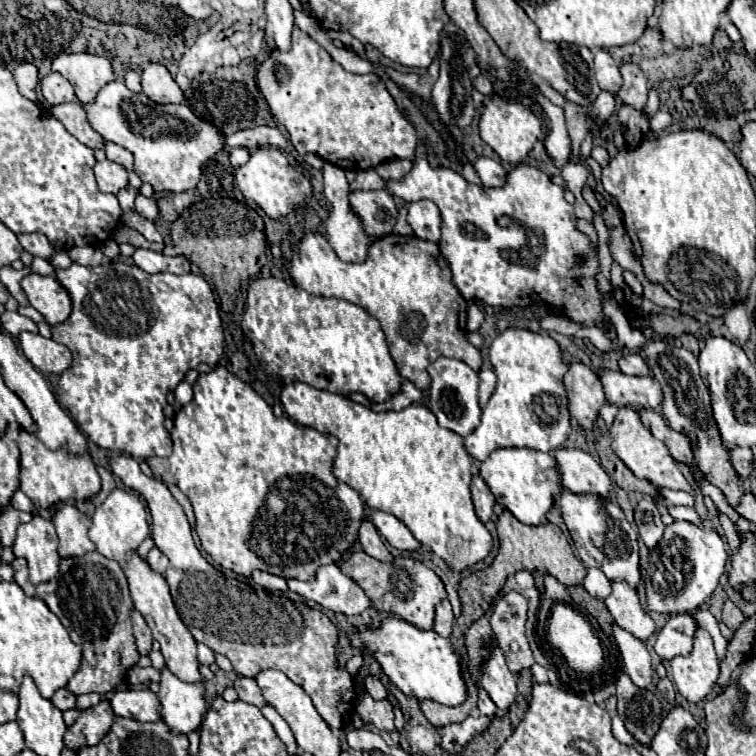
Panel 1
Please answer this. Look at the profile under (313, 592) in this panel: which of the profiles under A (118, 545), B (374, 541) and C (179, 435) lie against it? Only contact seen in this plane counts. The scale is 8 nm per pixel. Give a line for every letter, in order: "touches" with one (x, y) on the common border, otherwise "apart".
A: apart
B: apart
C: touches (314, 573)

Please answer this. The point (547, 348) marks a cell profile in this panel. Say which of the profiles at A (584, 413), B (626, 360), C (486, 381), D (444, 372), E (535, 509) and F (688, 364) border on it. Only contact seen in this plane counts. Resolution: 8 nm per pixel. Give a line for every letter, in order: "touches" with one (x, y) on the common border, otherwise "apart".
A: touches (566, 391)
B: apart
C: touches (494, 388)
D: touches (476, 426)
E: touches (518, 447)
F: apart

